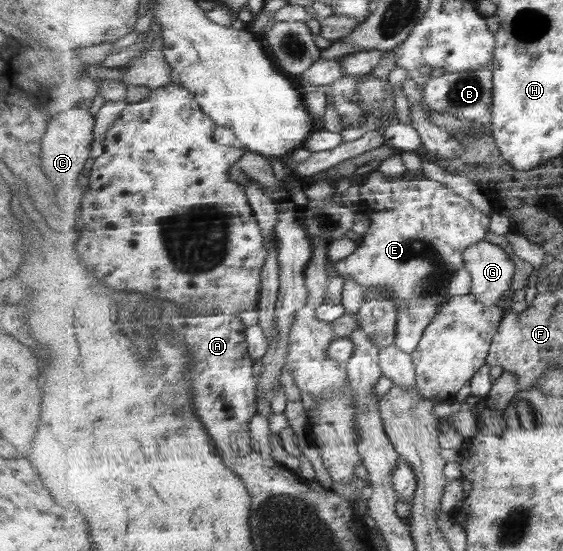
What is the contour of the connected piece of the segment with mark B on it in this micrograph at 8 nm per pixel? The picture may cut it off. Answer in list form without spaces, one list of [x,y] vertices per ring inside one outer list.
[[[492,63],[477,70],[447,73],[440,77],[430,77],[423,85],[424,100],[427,107],[440,114],[451,114],[462,120],[481,124],[492,121],[494,100],[494,70]]]

